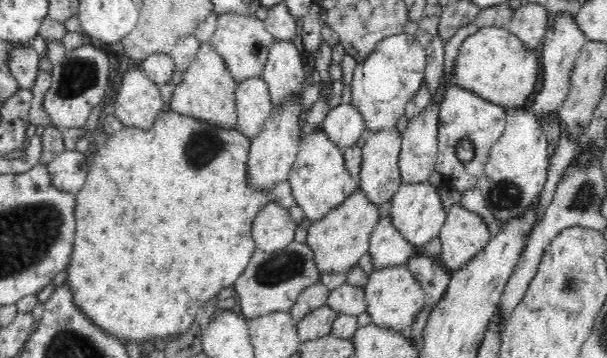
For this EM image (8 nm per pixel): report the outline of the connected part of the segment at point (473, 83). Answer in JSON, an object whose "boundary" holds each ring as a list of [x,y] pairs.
{"boundary":[[[480,27],[477,32],[466,37],[459,47],[458,55],[453,66],[453,82],[456,86],[472,91],[480,98],[488,100],[509,110],[517,110],[526,105],[526,100],[534,92],[538,82],[540,64],[534,49],[524,46],[524,43],[503,27]]]}

